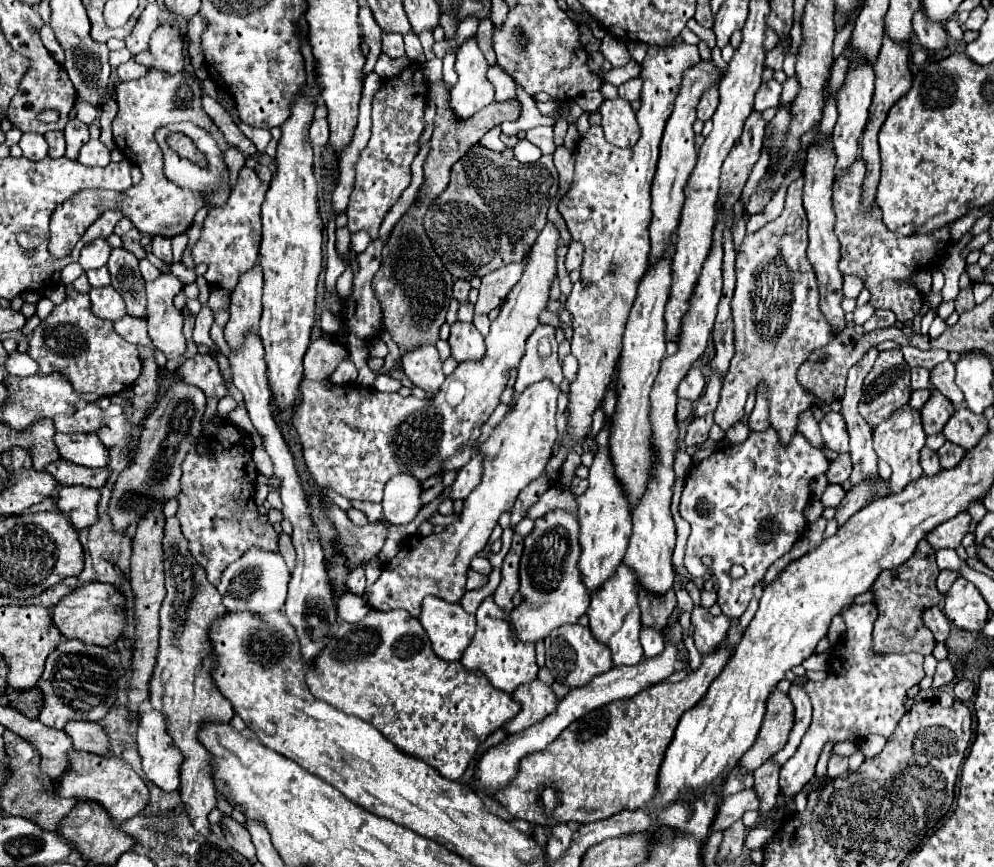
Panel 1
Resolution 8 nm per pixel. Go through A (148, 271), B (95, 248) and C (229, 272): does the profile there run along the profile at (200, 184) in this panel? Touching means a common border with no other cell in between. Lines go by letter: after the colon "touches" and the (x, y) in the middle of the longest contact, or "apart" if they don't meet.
A: apart
B: apart
C: touches (225, 202)

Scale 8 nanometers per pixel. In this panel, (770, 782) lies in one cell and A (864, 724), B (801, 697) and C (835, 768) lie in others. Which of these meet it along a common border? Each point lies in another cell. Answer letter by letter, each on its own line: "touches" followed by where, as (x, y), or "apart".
A: touches (778, 779)
B: touches (775, 761)
C: apart

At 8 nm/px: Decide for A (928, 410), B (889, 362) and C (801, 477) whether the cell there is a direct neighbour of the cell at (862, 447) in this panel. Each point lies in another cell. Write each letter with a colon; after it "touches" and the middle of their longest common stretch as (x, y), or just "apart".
A: apart
B: touches (862, 393)
C: apart

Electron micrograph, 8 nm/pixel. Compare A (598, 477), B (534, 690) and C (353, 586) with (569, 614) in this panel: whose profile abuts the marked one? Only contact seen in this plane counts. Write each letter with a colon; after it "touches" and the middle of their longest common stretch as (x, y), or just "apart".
A: touches (579, 556)
B: apart
C: apart

